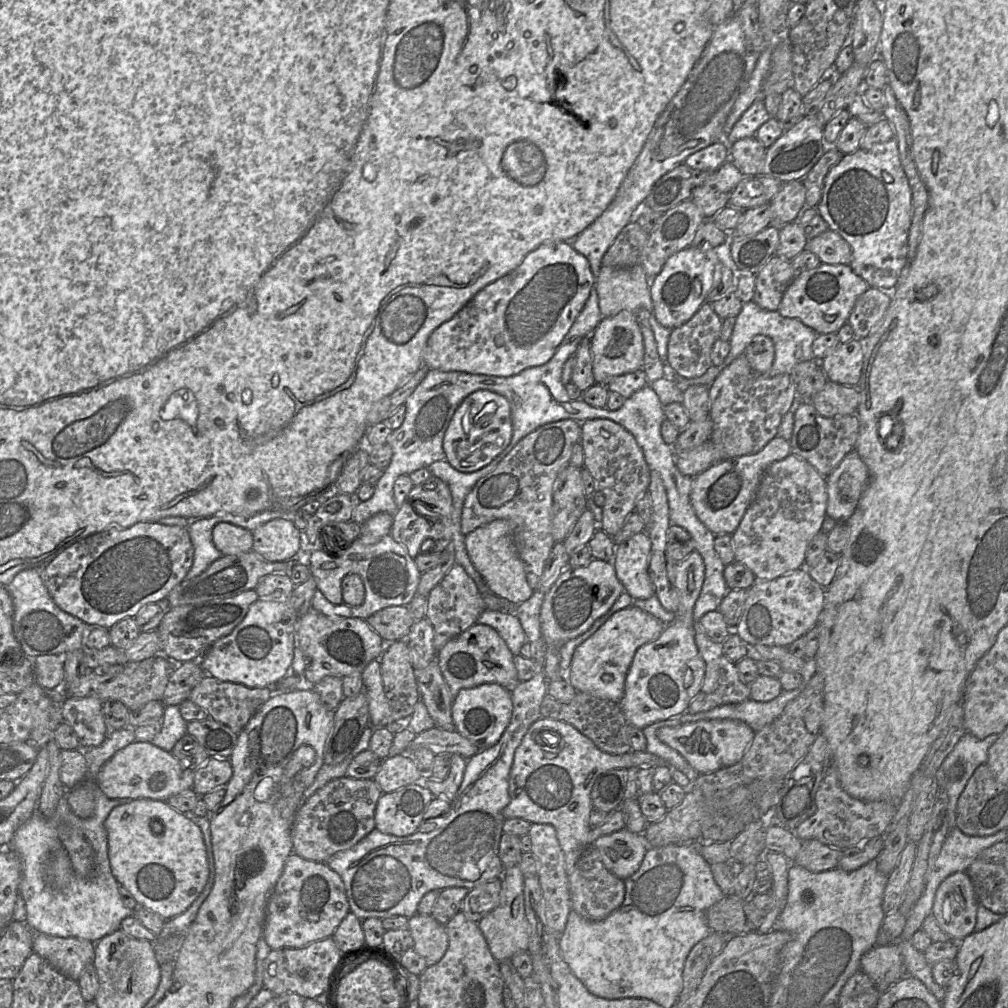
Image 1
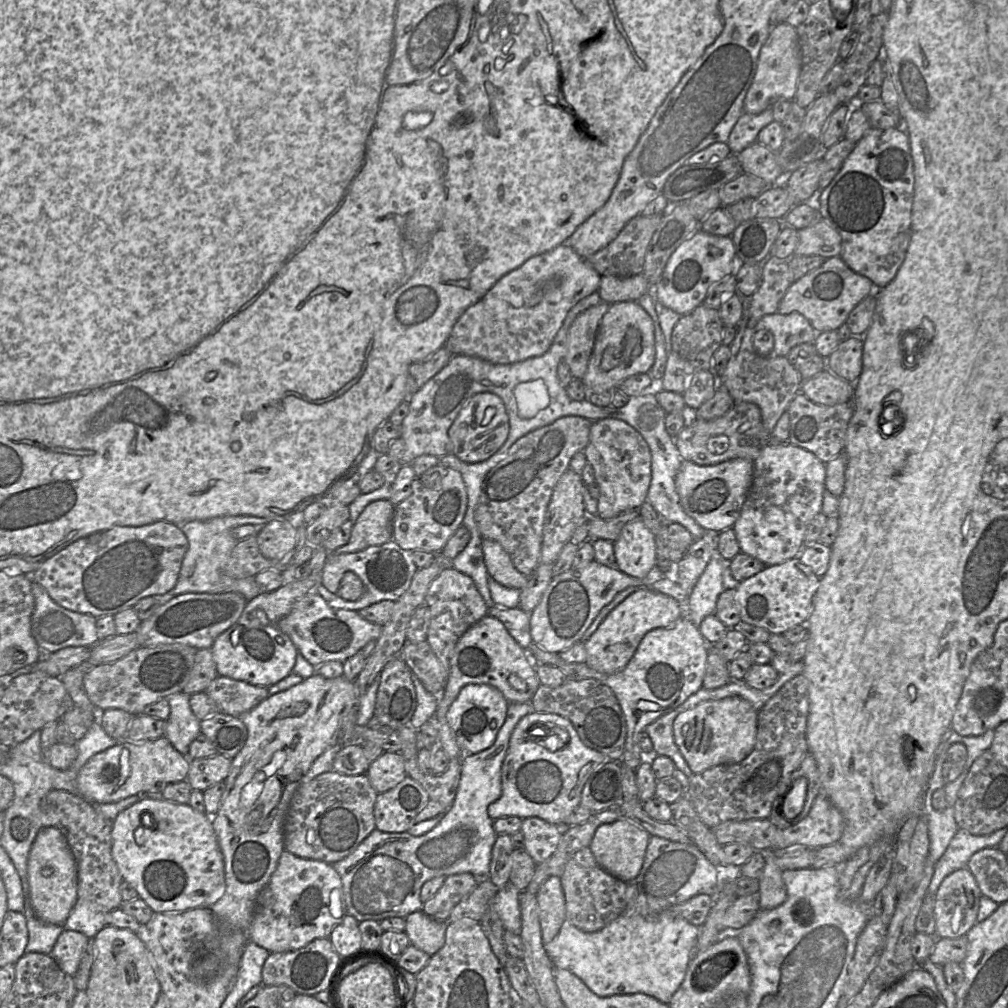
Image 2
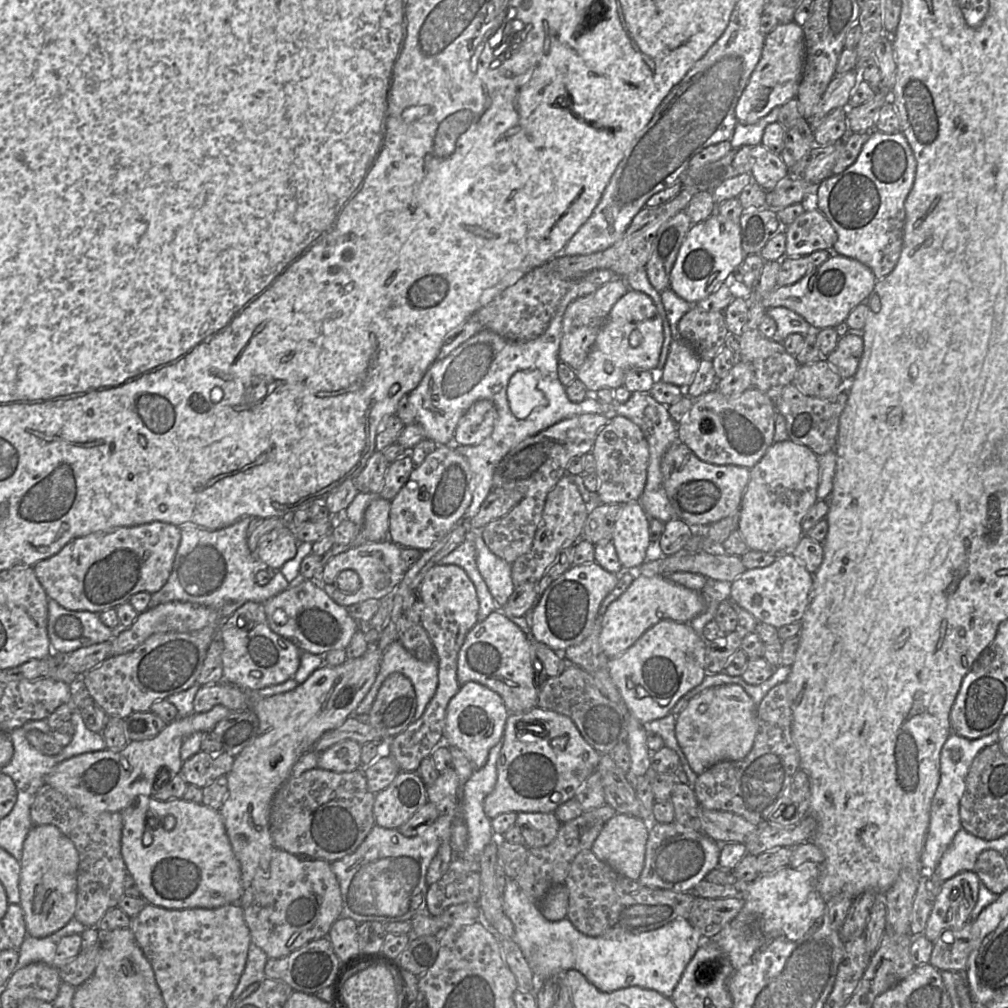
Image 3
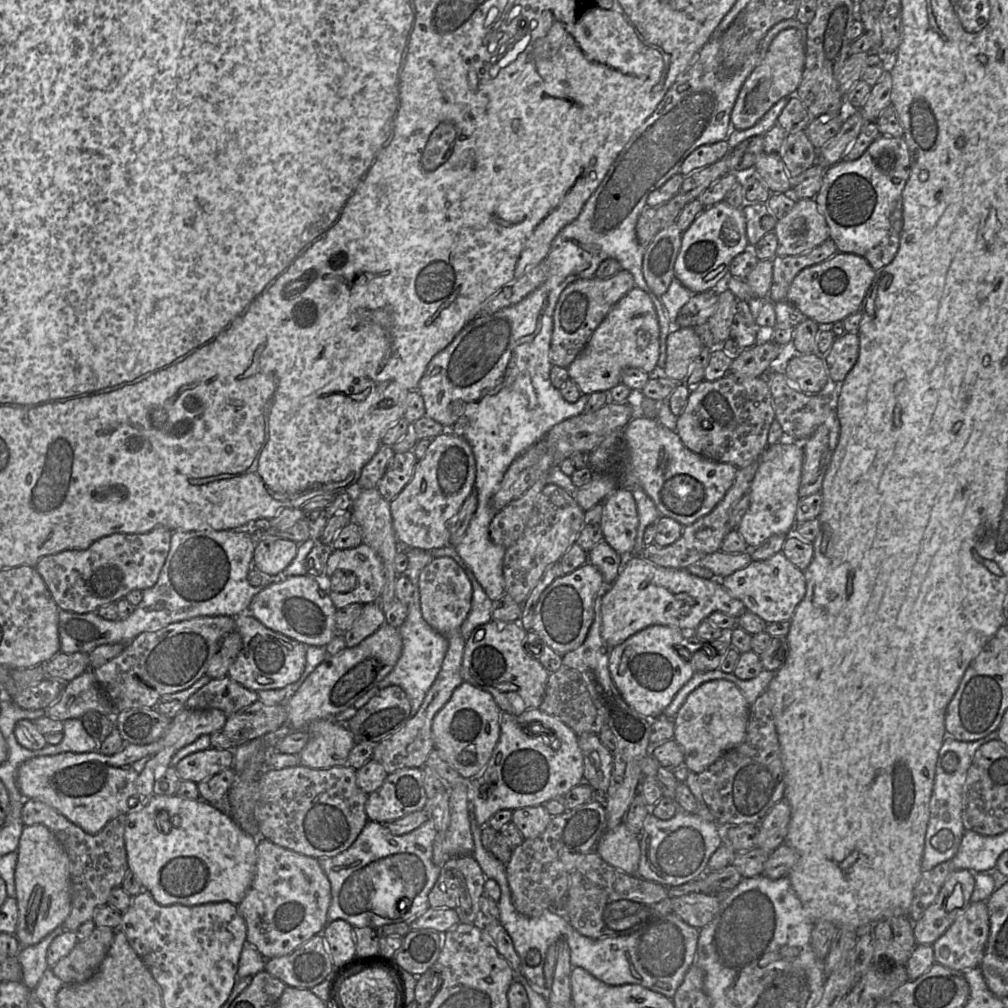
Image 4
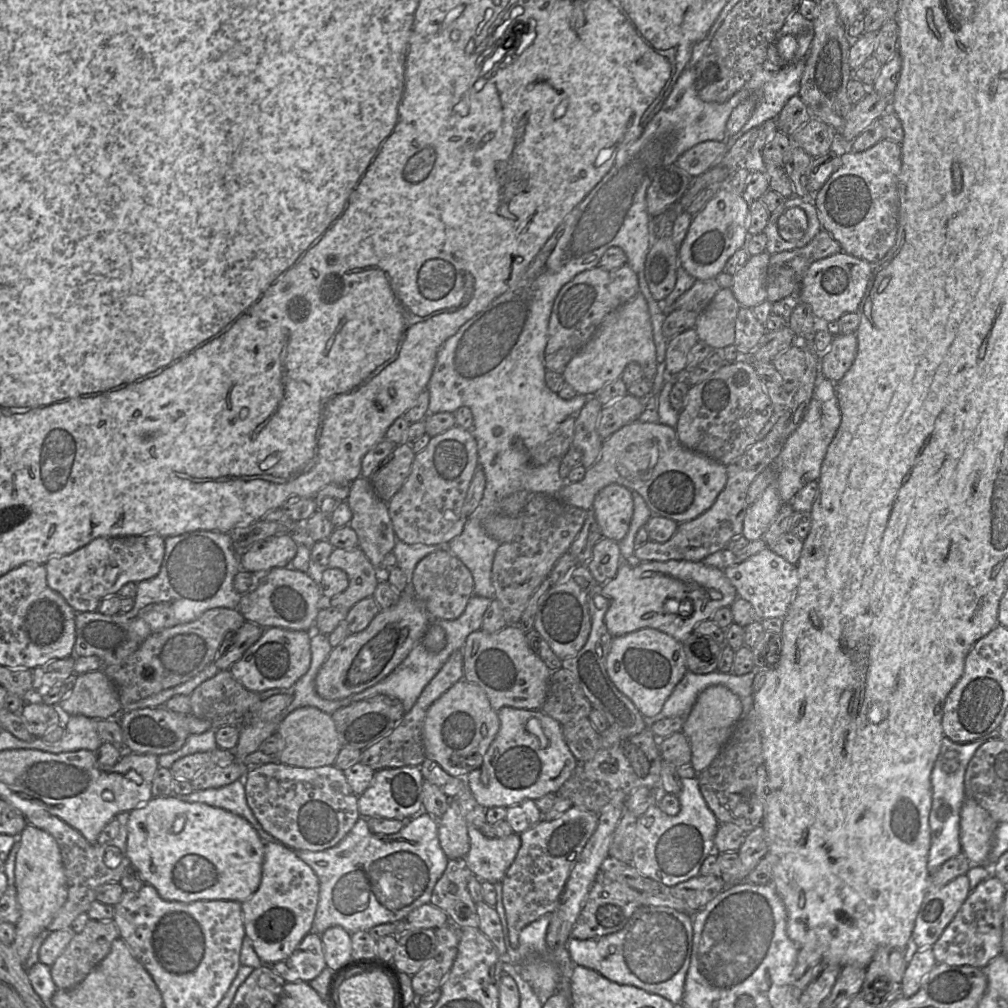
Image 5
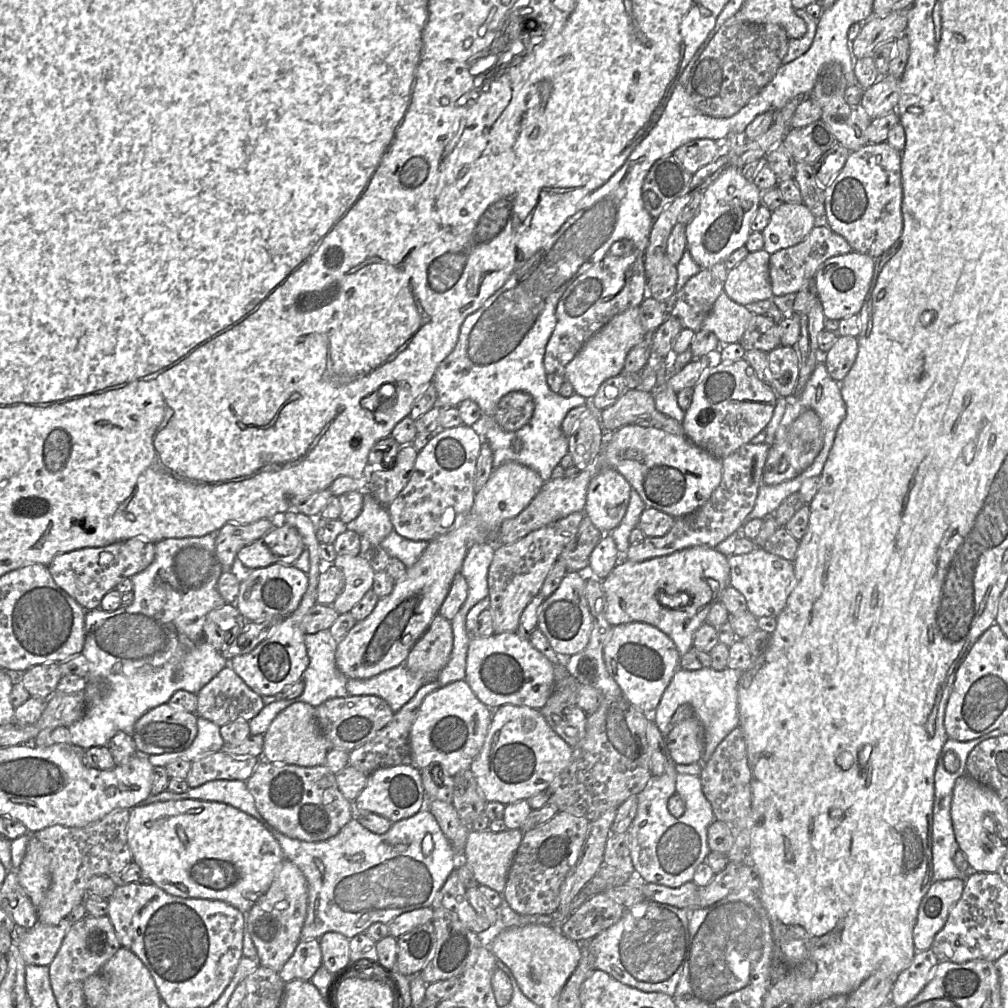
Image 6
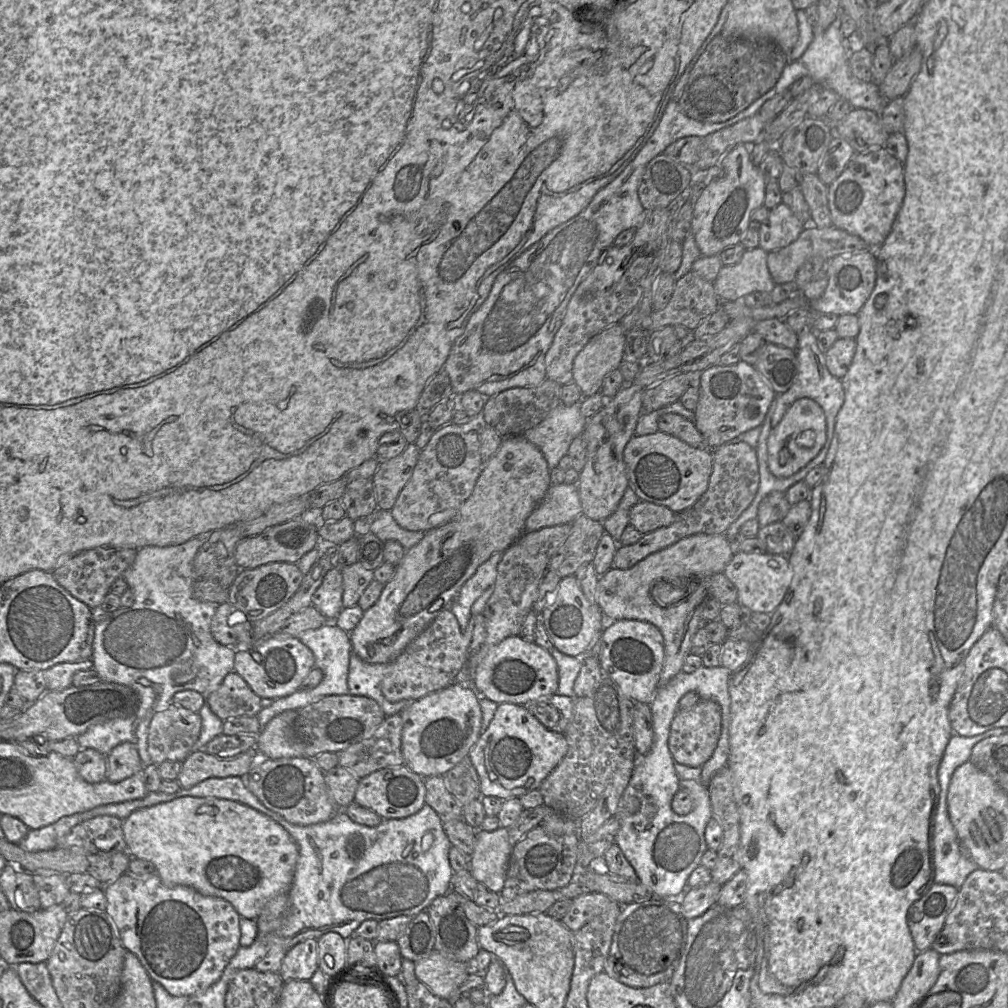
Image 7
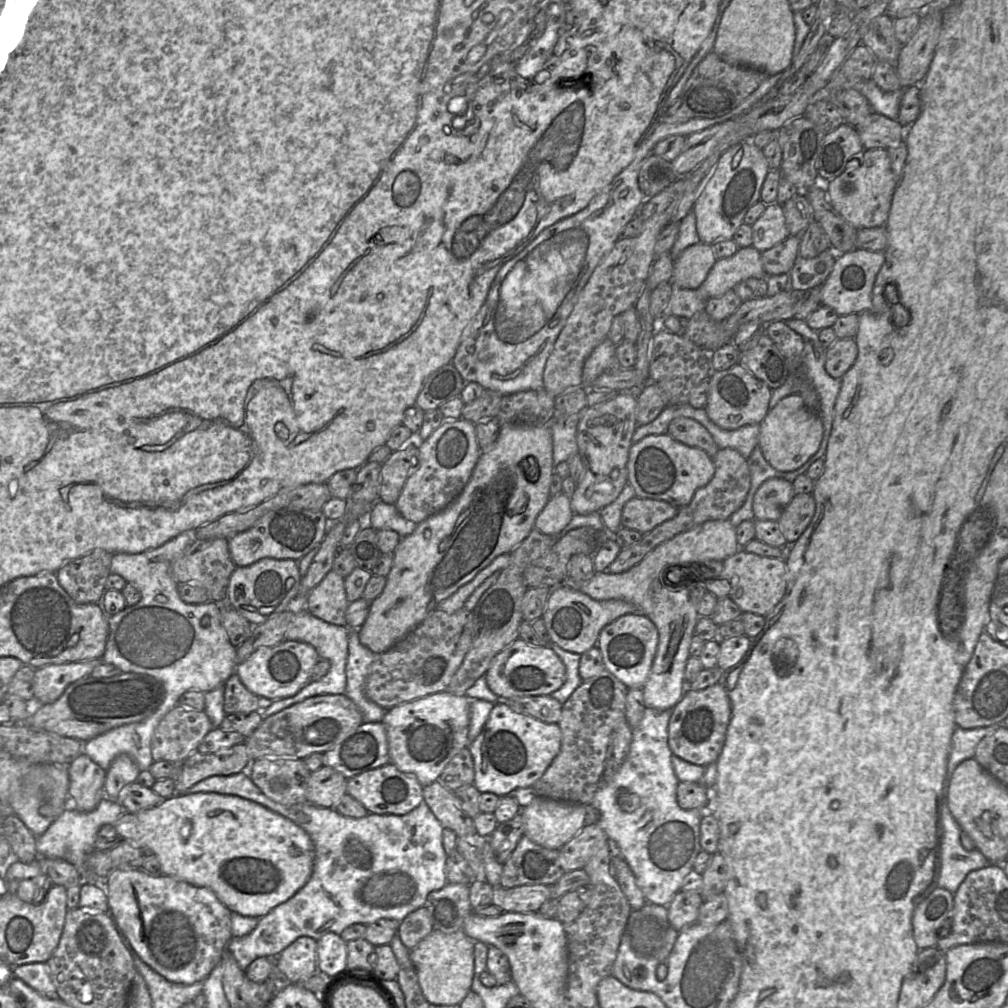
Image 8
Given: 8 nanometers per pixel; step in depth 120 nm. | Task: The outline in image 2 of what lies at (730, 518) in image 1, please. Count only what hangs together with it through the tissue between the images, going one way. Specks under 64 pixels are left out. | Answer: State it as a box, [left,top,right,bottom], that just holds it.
[676,458,754,533]

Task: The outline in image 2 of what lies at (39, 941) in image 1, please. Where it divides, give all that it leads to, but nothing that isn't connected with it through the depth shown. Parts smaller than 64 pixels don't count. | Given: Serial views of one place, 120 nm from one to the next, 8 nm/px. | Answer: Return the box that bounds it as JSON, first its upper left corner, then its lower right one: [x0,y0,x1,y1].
[50,931,88,976]

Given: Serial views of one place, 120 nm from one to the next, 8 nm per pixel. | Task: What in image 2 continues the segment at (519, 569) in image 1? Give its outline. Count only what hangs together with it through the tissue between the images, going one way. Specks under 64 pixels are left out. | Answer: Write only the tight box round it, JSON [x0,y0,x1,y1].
[482,539,528,590]

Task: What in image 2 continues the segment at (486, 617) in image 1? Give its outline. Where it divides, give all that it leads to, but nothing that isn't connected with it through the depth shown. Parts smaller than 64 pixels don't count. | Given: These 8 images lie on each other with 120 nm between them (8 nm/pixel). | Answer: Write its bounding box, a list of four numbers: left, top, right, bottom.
[488,605,532,649]

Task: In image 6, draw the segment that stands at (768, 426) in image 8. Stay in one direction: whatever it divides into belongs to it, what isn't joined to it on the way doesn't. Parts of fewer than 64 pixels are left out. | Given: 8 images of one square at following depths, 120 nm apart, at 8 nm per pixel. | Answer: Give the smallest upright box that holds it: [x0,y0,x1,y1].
[762,409,823,486]

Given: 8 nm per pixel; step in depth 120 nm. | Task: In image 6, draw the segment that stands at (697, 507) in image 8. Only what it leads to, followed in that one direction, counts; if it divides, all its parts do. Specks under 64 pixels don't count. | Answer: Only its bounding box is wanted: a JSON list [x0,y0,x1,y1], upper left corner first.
[626,442,769,562]

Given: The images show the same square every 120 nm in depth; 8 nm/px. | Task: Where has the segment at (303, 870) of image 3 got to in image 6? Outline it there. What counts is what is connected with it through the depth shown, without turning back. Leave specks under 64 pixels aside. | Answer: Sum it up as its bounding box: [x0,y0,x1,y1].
[246,859,308,972]

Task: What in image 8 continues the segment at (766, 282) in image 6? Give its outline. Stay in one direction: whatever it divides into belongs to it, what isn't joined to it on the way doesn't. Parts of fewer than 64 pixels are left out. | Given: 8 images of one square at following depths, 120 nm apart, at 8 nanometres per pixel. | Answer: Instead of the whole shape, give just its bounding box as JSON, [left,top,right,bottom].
[698,246,766,298]

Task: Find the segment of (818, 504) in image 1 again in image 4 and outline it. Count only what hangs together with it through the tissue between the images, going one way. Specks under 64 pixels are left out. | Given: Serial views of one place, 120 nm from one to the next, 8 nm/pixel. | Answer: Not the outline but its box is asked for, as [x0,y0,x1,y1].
[735,432,803,549]

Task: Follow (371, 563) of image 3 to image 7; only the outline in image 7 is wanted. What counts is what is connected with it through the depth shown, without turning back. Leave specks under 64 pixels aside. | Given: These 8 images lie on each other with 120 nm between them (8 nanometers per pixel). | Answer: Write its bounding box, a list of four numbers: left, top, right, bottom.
[339,562,374,608]

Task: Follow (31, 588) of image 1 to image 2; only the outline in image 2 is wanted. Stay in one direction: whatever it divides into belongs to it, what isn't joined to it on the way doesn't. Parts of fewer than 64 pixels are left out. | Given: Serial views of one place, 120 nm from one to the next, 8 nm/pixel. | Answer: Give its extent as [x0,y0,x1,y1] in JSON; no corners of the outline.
[31,581,98,653]

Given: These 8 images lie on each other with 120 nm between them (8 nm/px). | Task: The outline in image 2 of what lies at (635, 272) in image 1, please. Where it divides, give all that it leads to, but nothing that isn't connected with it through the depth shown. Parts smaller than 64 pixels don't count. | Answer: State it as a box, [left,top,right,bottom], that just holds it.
[598,273,658,304]

